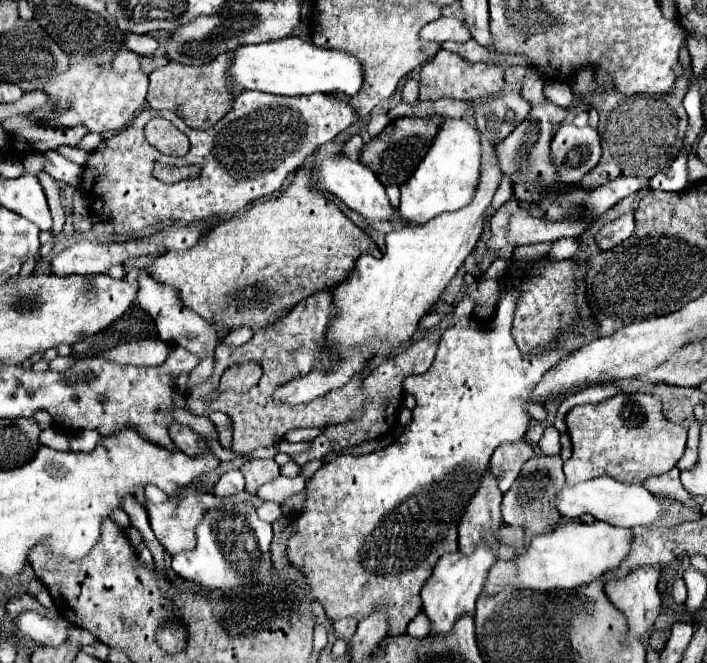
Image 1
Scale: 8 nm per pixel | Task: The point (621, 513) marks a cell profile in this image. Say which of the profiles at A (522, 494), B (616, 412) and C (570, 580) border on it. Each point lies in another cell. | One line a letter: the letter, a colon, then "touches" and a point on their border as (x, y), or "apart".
A: touches (552, 502)
B: touches (606, 476)
C: touches (613, 524)

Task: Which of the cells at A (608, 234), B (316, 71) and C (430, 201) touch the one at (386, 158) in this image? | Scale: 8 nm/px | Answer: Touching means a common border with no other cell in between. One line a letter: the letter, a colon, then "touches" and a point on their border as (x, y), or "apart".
A: apart
B: apart
C: touches (425, 154)

